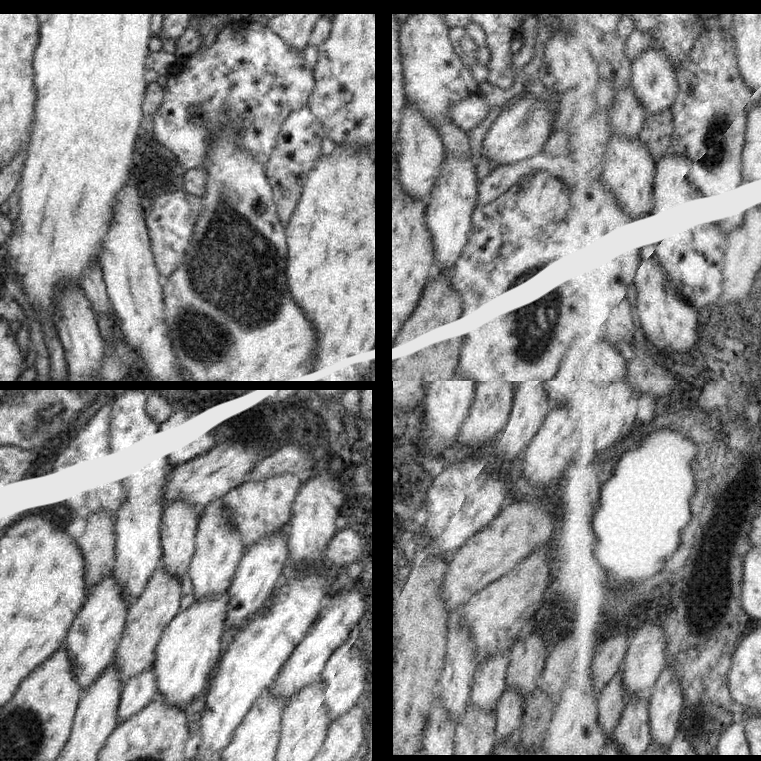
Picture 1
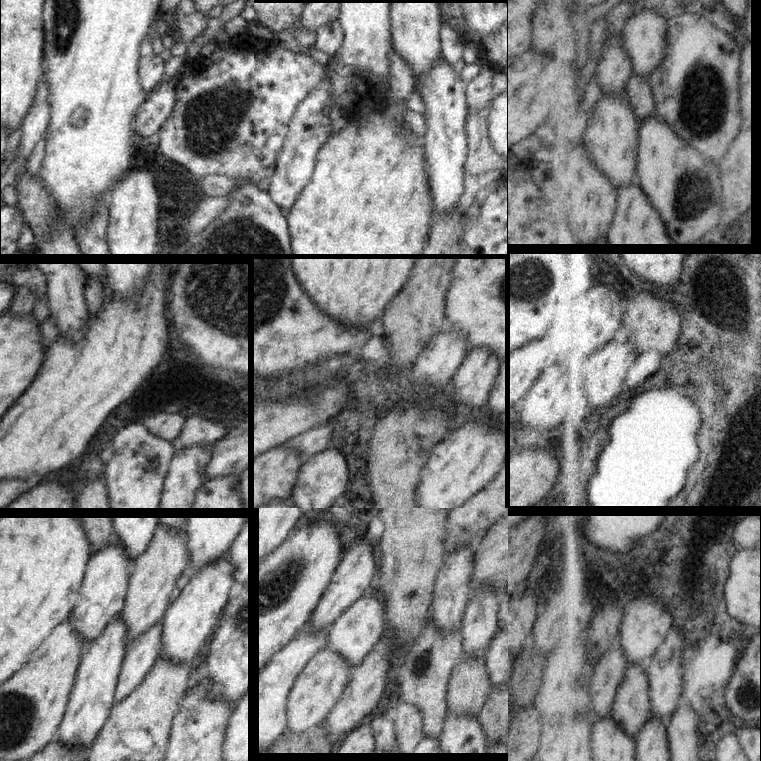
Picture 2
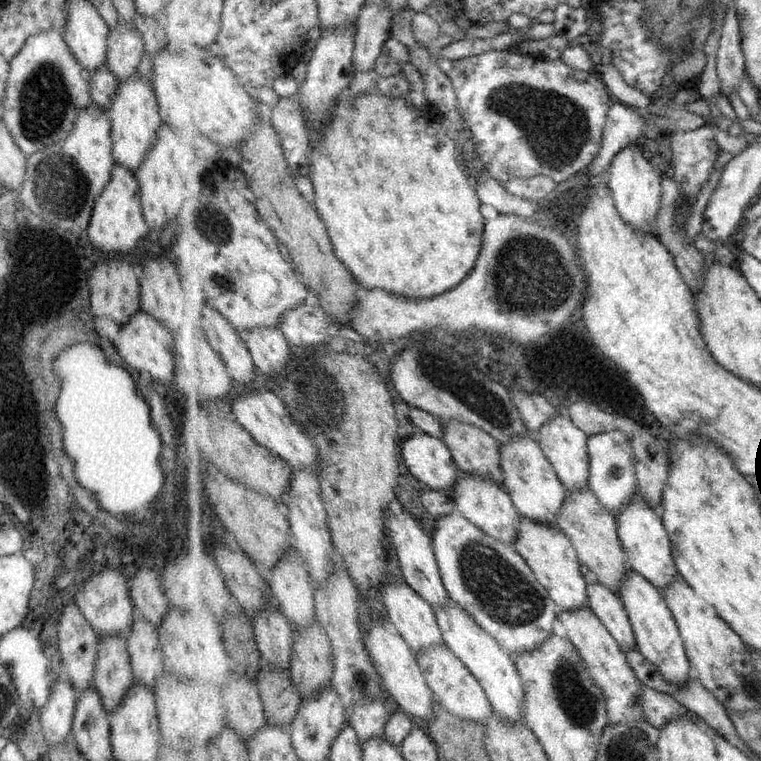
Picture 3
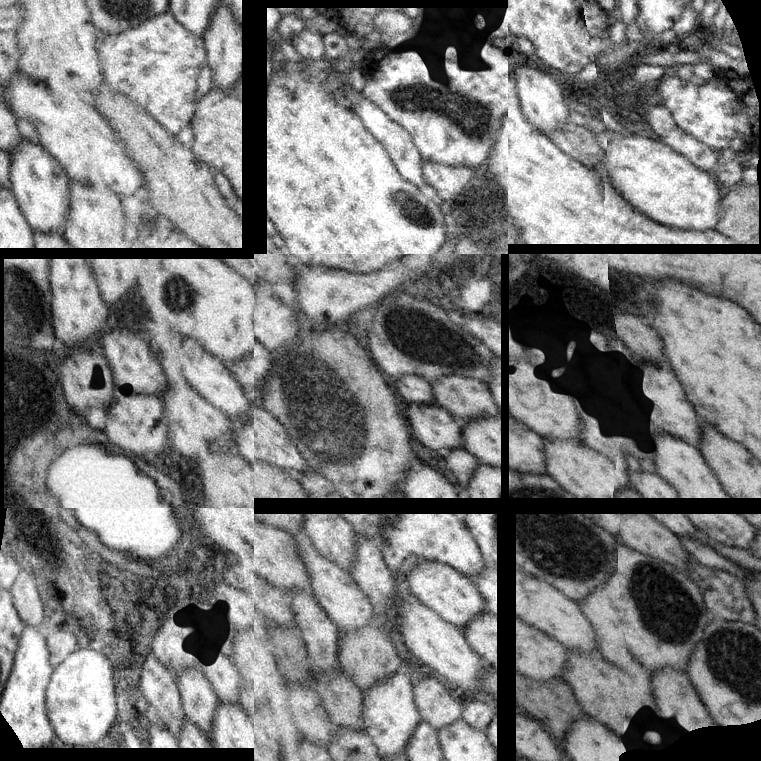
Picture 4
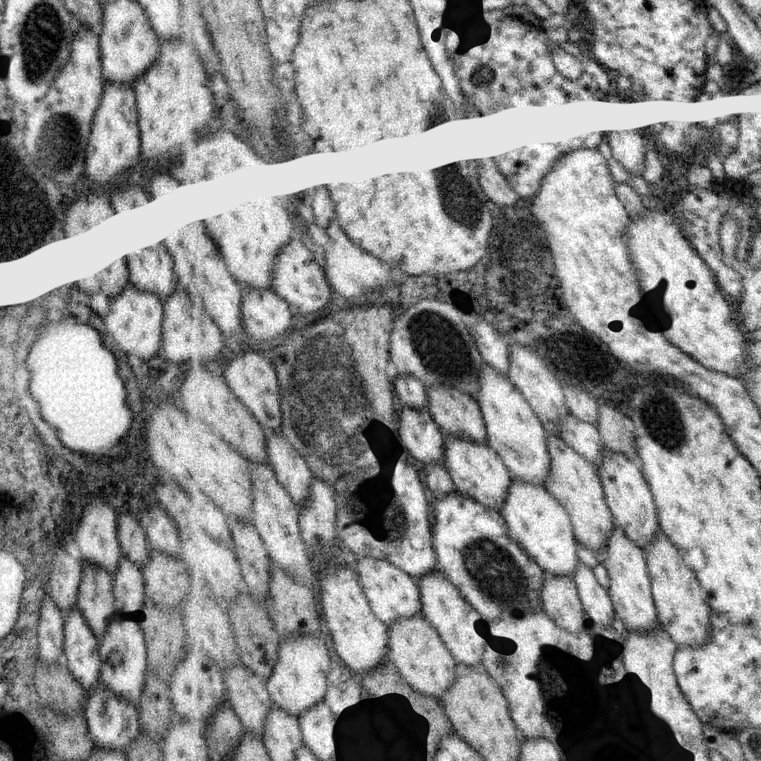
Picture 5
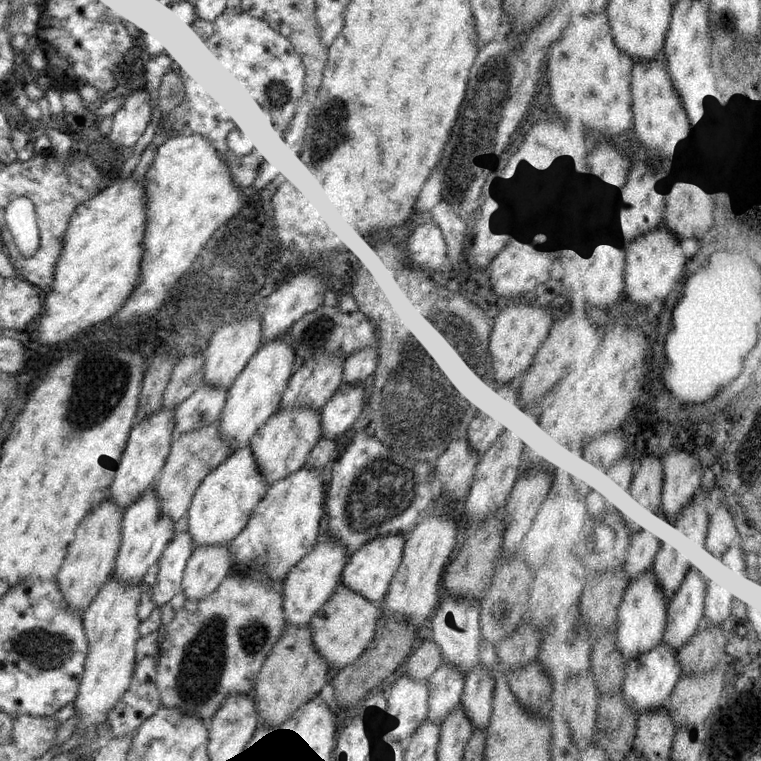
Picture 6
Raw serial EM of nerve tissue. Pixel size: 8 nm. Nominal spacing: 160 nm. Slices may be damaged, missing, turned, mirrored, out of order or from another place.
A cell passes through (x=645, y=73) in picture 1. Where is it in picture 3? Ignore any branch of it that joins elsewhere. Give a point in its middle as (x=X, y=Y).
(x=85, y=33)

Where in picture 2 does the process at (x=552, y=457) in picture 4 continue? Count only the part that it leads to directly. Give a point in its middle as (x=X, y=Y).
(x=185, y=625)

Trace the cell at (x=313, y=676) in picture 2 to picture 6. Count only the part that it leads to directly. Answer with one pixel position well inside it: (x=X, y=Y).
(x=340, y=629)

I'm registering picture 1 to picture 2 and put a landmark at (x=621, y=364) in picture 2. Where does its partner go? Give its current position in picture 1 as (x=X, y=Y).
(x=633, y=381)

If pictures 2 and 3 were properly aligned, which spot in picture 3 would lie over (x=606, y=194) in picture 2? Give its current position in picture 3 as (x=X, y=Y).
(x=144, y=204)

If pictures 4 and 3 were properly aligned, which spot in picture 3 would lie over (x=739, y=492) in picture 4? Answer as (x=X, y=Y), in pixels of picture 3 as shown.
(x=680, y=613)

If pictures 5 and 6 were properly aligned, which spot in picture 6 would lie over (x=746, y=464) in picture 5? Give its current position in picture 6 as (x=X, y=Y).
(x=9, y=456)

